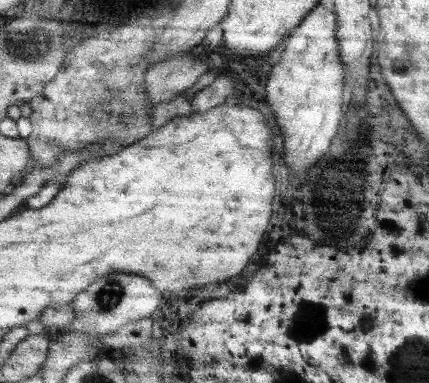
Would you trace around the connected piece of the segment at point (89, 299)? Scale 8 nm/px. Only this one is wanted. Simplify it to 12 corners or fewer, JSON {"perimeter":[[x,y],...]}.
{"perimeter":[[129,273],[75,301],[72,329],[111,334],[159,311],[163,293]]}

